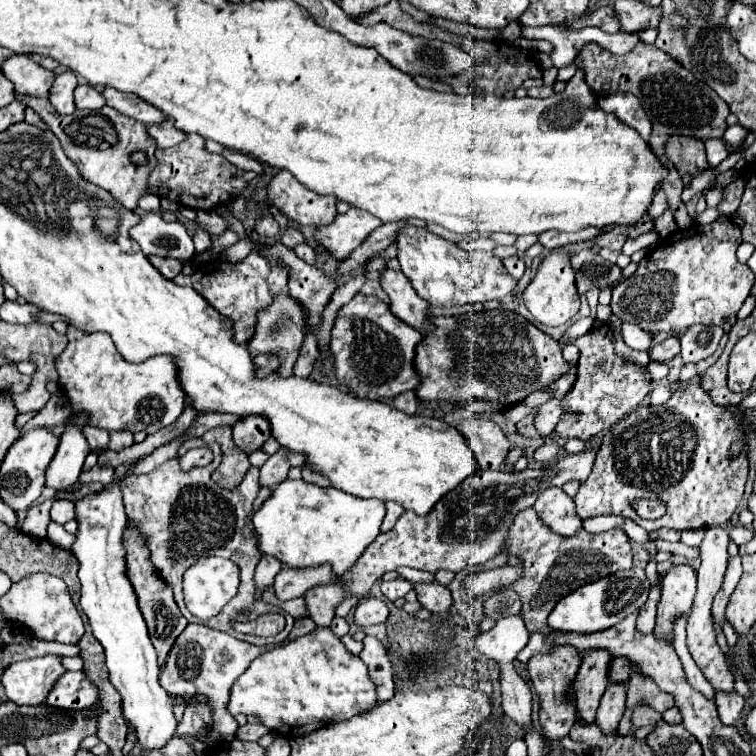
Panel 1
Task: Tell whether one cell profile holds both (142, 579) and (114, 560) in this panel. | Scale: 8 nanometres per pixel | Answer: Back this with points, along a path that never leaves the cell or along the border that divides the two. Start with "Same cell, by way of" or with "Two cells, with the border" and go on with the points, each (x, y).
Two cells, with the border (129, 524), (124, 532), (128, 576), (133, 584), (134, 592), (137, 594), (139, 609), (145, 618), (148, 634), (158, 657)

